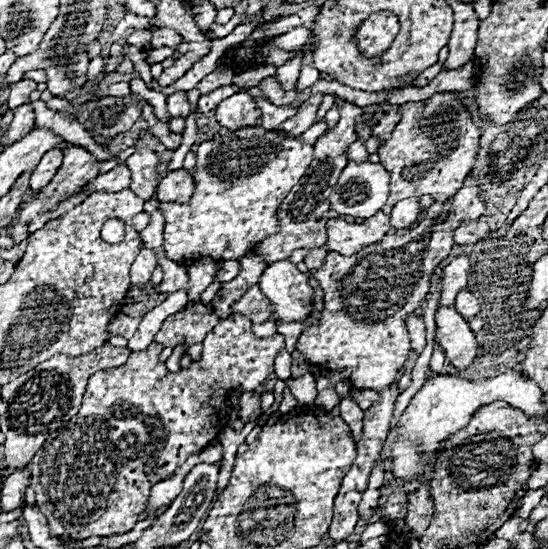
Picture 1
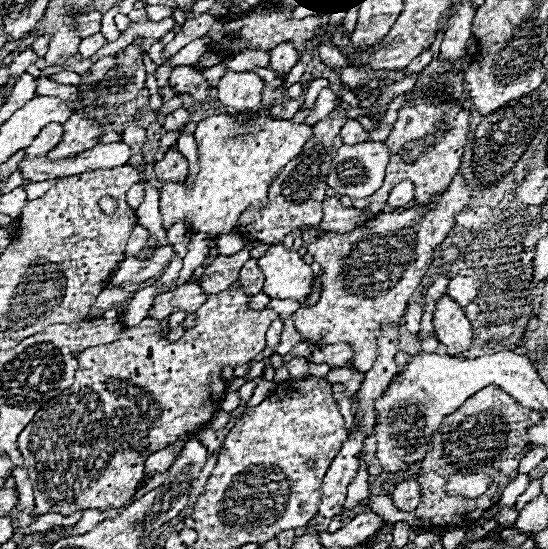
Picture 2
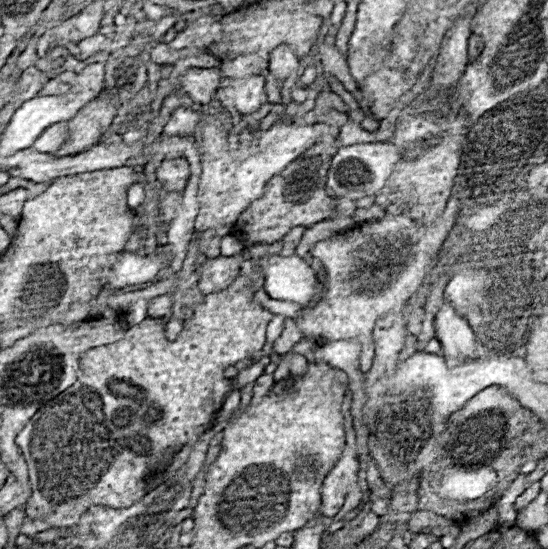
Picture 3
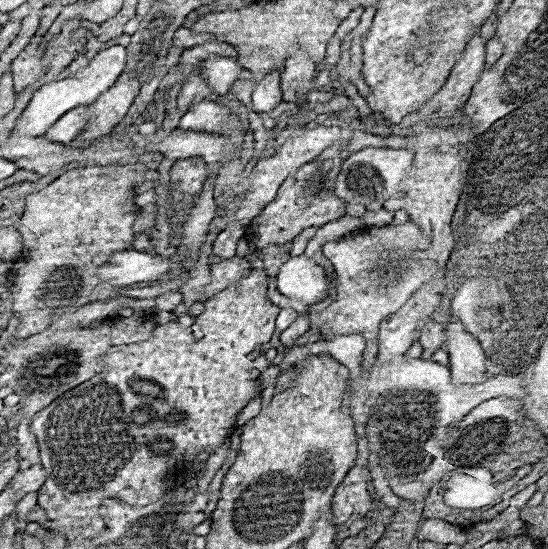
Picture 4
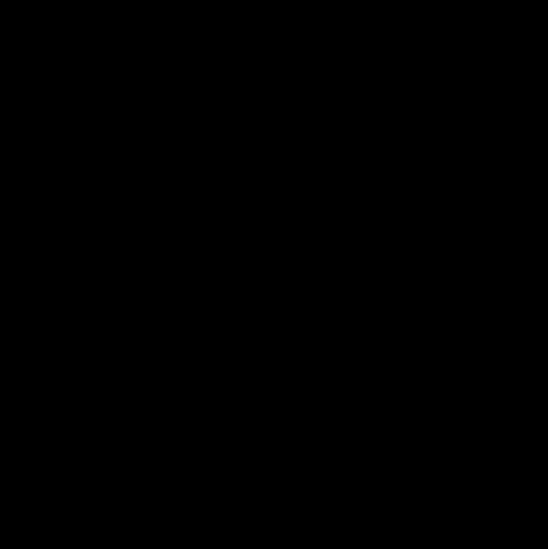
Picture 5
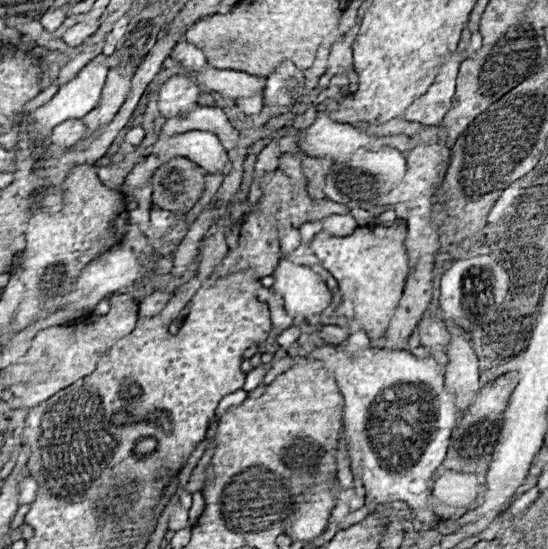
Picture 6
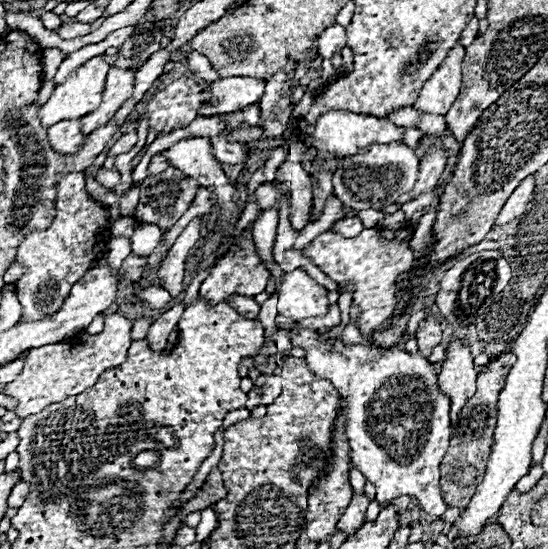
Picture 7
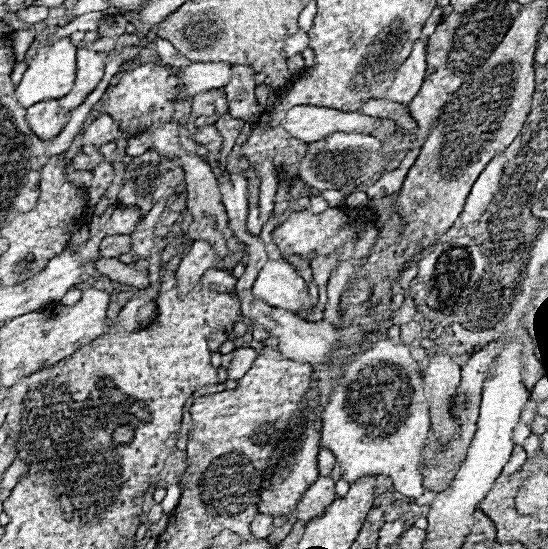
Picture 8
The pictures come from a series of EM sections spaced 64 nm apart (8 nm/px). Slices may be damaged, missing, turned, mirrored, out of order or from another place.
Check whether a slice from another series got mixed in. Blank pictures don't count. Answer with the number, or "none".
none

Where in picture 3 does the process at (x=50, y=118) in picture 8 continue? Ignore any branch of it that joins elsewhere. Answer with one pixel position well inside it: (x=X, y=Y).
(x=51, y=142)

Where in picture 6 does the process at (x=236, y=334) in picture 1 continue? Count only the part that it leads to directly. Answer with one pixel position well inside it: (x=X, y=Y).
(x=83, y=444)

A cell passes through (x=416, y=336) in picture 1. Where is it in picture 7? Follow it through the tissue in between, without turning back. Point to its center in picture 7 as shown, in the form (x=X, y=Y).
(x=429, y=333)

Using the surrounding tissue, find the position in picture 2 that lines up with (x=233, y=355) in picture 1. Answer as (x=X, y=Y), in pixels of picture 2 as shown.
(x=226, y=331)

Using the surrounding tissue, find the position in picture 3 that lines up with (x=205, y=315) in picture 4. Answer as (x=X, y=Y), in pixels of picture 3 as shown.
(x=193, y=320)

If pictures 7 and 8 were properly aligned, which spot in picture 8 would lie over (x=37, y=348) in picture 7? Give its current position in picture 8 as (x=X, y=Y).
(x=11, y=317)

